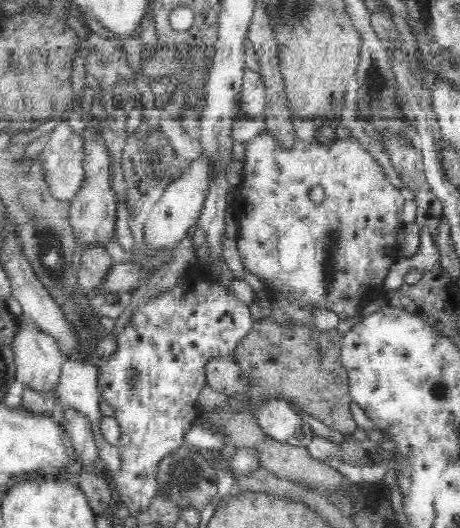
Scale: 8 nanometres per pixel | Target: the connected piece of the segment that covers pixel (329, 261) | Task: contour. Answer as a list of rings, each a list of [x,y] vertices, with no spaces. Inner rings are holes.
[[[265,130],[254,137],[250,142],[246,143],[244,153],[244,181],[238,189],[238,203],[242,205],[244,215],[240,217],[240,232],[237,239],[237,247],[239,256],[241,257],[241,266],[250,273],[257,275],[260,281],[266,284],[272,284],[275,289],[275,296],[273,303],[278,306],[292,321],[298,324],[312,325],[312,312],[311,309],[328,309],[334,311],[339,316],[339,319],[348,319],[349,317],[356,317],[361,315],[360,305],[364,301],[364,297],[368,295],[368,291],[372,287],[378,287],[385,283],[385,277],[389,269],[401,257],[399,255],[400,247],[398,247],[398,231],[402,229],[405,224],[402,220],[402,211],[404,207],[404,197],[400,194],[400,190],[390,184],[381,170],[380,165],[373,159],[372,155],[367,152],[362,145],[354,138],[349,139],[335,139],[327,146],[321,145],[318,141],[312,144],[304,144],[297,141],[292,149],[284,149],[274,140],[272,135],[268,134]],[[313,185],[323,187],[325,199],[320,204],[314,204],[310,200],[309,191]]]

